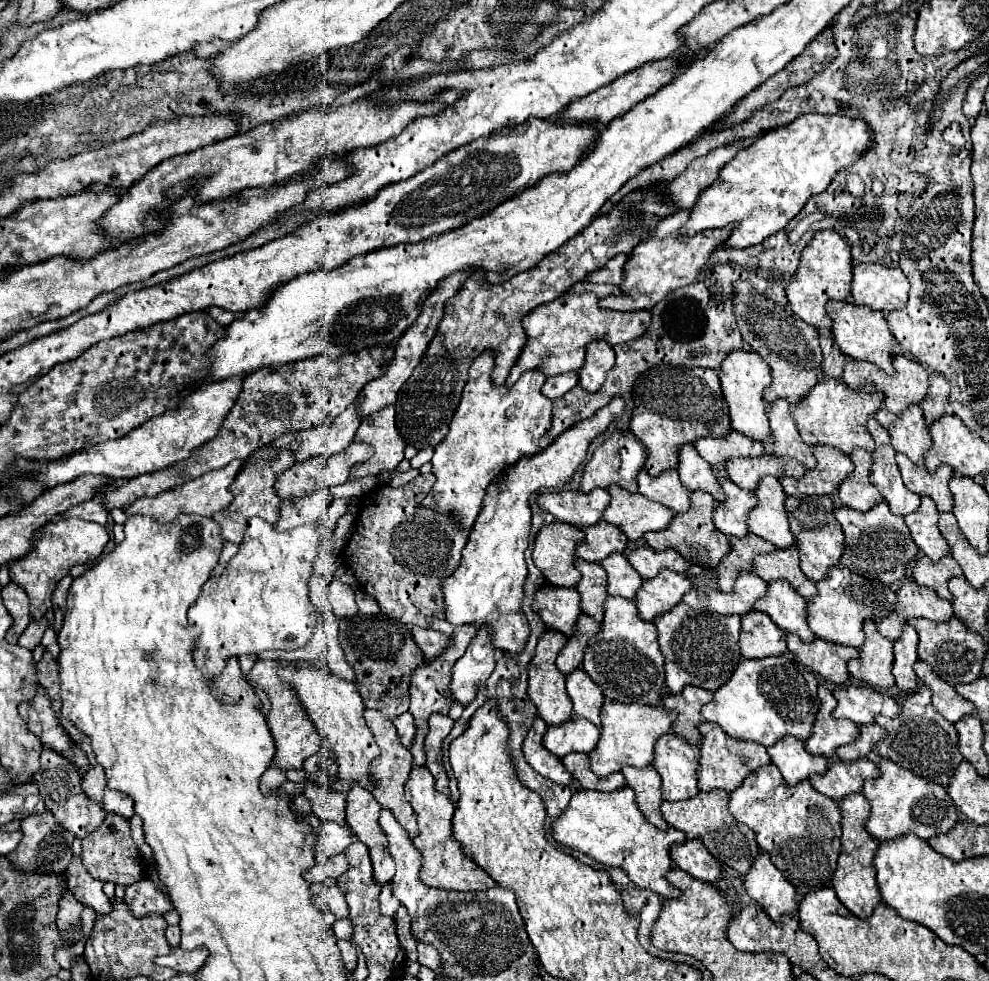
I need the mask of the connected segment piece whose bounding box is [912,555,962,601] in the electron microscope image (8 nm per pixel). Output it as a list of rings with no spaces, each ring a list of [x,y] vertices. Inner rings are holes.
[[[920,557],[914,565],[914,581],[924,587],[932,587],[938,597],[952,601],[952,593],[948,591],[948,579],[962,575],[960,565],[950,557],[942,557],[940,561],[930,561],[928,557]]]

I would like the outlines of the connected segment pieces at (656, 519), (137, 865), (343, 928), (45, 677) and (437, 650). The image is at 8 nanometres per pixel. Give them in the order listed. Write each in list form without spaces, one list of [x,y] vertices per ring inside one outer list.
[[[608,487],[608,493],[612,501],[604,511],[604,521],[616,525],[630,541],[640,539],[648,531],[662,531],[674,517],[664,505],[622,487]]]
[[[108,813],[106,819],[102,821],[102,825],[82,841],[82,863],[84,863],[86,871],[102,883],[112,881],[116,885],[130,885],[130,883],[136,883],[138,879],[146,877],[144,859],[130,837],[128,821],[114,813]]]
[[[338,919],[334,923],[334,935],[336,935],[336,939],[348,939],[350,941],[350,937],[352,937],[350,921],[348,919]]]
[[[46,653],[38,663],[36,663],[36,671],[38,671],[38,679],[40,685],[48,691],[50,701],[52,701],[52,709],[56,715],[60,715],[60,707],[62,701],[58,699],[58,661]]]
[[[412,629],[412,637],[418,643],[418,647],[422,649],[424,657],[428,661],[436,659],[444,649],[450,647],[450,635],[440,633],[440,631],[432,631],[432,629]]]

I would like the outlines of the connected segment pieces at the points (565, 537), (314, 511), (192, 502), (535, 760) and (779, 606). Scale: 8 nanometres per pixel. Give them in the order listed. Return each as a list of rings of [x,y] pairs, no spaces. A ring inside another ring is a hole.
[[[554,521],[540,527],[532,559],[542,575],[546,575],[546,581],[556,587],[576,587],[580,581],[580,571],[574,567],[574,557],[576,545],[582,543],[582,539],[582,529],[572,523]]]
[[[318,491],[294,501],[282,501],[280,505],[280,521],[276,523],[278,531],[290,531],[298,525],[316,523],[330,505],[332,497],[328,491]]]
[[[230,461],[230,465],[226,465],[222,469],[208,471],[204,475],[200,475],[200,477],[196,477],[196,479],[180,485],[180,487],[164,491],[164,493],[160,493],[156,497],[142,497],[142,499],[138,499],[136,503],[132,503],[126,509],[126,515],[146,515],[146,517],[152,517],[158,523],[168,523],[168,521],[172,521],[180,513],[212,517],[214,513],[226,509],[228,503],[232,501],[232,493],[228,489],[230,489],[234,477],[238,475],[240,467],[242,467],[242,461]]]
[[[536,717],[532,723],[532,729],[528,731],[524,745],[522,745],[526,763],[530,767],[534,767],[540,775],[544,775],[546,779],[552,779],[558,785],[570,785],[572,777],[568,775],[568,771],[564,769],[560,759],[542,745],[544,733],[546,733],[546,723],[540,717]]]
[[[770,581],[766,595],[754,603],[754,609],[768,613],[782,631],[794,633],[806,643],[814,639],[806,623],[806,601],[786,581]]]

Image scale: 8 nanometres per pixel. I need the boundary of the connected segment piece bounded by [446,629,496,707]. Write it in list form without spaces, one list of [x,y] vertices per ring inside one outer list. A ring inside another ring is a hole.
[[[478,629],[464,657],[460,657],[454,665],[450,691],[446,691],[452,703],[460,703],[466,707],[476,697],[478,687],[492,675],[494,663],[496,661],[494,661],[492,637],[486,629]]]

